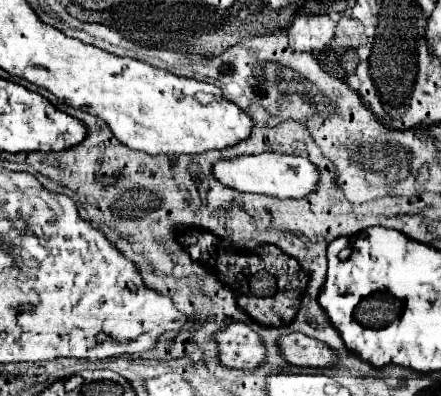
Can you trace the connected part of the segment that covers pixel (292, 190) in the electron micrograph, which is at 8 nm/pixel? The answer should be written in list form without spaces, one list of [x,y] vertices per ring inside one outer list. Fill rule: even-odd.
[[[258,154],[258,156],[240,156],[234,160],[220,160],[214,166],[214,176],[240,192],[252,192],[252,194],[264,194],[272,198],[306,198],[312,192],[318,190],[320,182],[320,170],[308,162],[308,158],[302,156],[286,156],[286,154]]]

